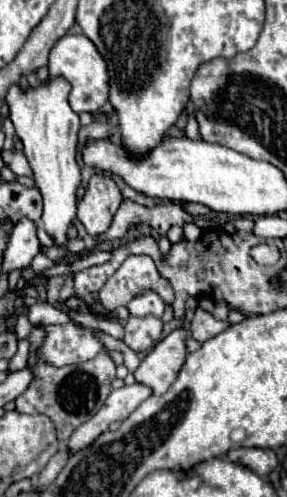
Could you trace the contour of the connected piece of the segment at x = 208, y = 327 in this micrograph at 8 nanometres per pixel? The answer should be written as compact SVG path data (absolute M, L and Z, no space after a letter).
M196 308L196 314L194 314L192 324L190 324L190 336L198 342L204 342L204 340L224 332L228 326L230 326L228 322L220 322L212 314L204 312L202 308Z

